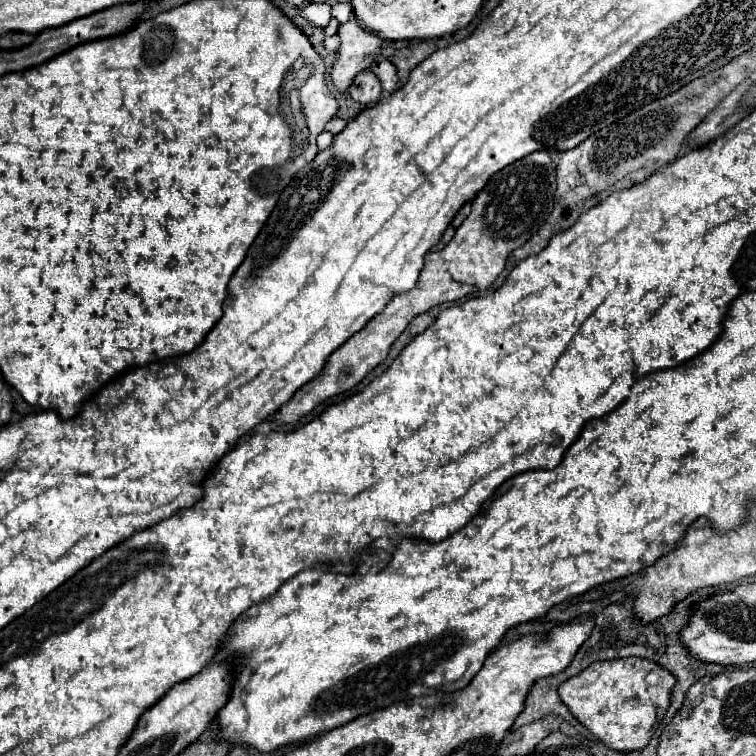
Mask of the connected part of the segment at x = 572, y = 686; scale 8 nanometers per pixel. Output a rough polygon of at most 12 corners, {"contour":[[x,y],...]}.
{"contour":[[643,658],[587,666],[557,690],[609,748],[641,750],[675,678]]}

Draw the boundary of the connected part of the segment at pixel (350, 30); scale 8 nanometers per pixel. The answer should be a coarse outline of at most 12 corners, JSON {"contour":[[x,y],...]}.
{"contour":[[355,18],[339,26],[331,70],[339,90],[379,60],[383,38]]}

